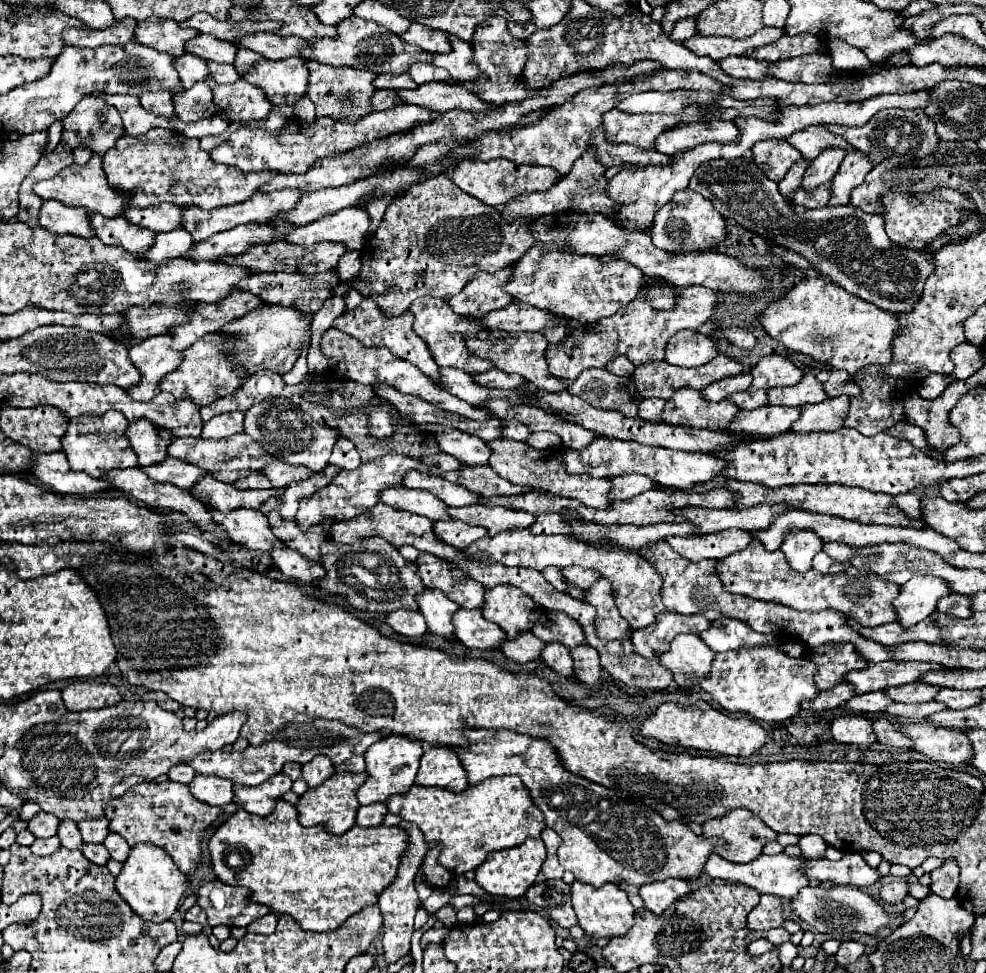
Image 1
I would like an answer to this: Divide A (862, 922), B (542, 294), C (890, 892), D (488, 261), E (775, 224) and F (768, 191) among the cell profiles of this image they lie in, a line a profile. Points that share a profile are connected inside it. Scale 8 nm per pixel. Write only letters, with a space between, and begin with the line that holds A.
A
B
C
D
E F

